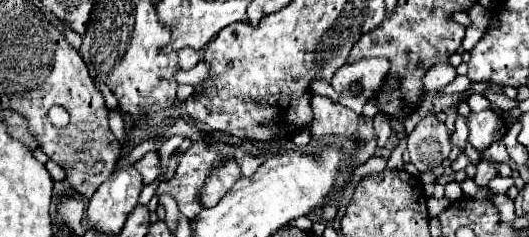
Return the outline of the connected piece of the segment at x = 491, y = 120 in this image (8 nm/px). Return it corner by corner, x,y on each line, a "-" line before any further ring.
493,109
469,113
467,121
469,121
469,143
479,151
485,151
491,143
503,139
503,135
507,133
507,123
503,125
501,117

